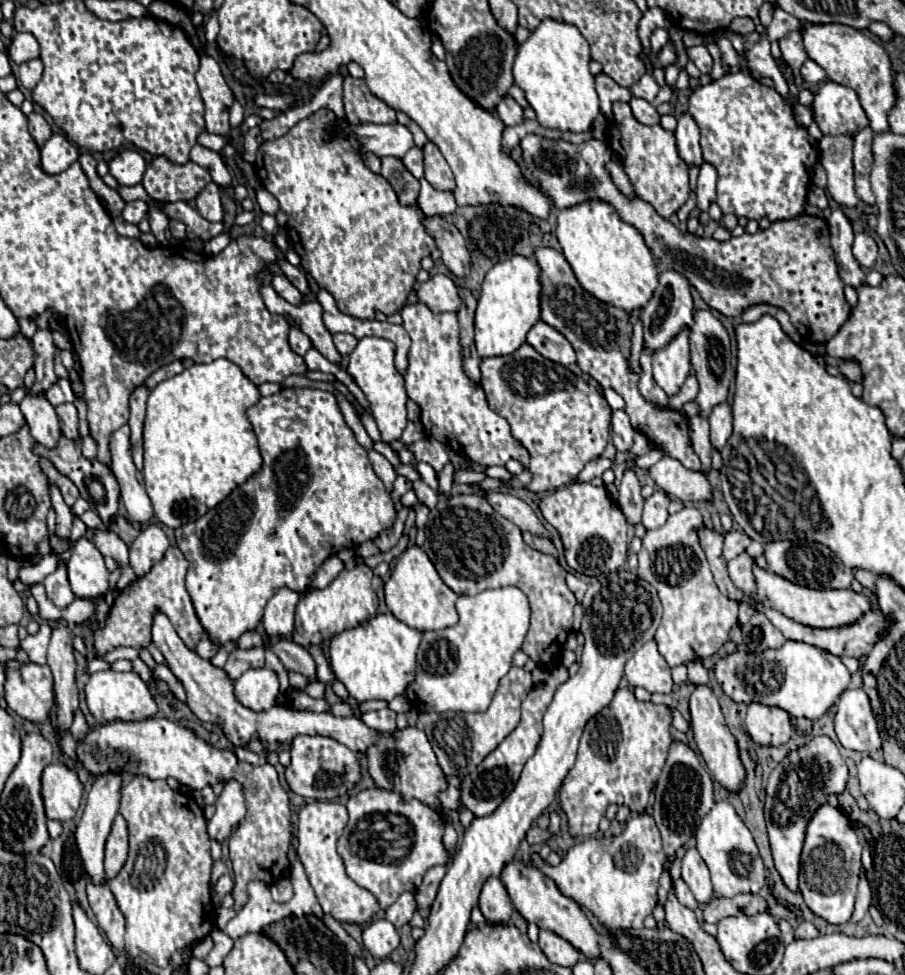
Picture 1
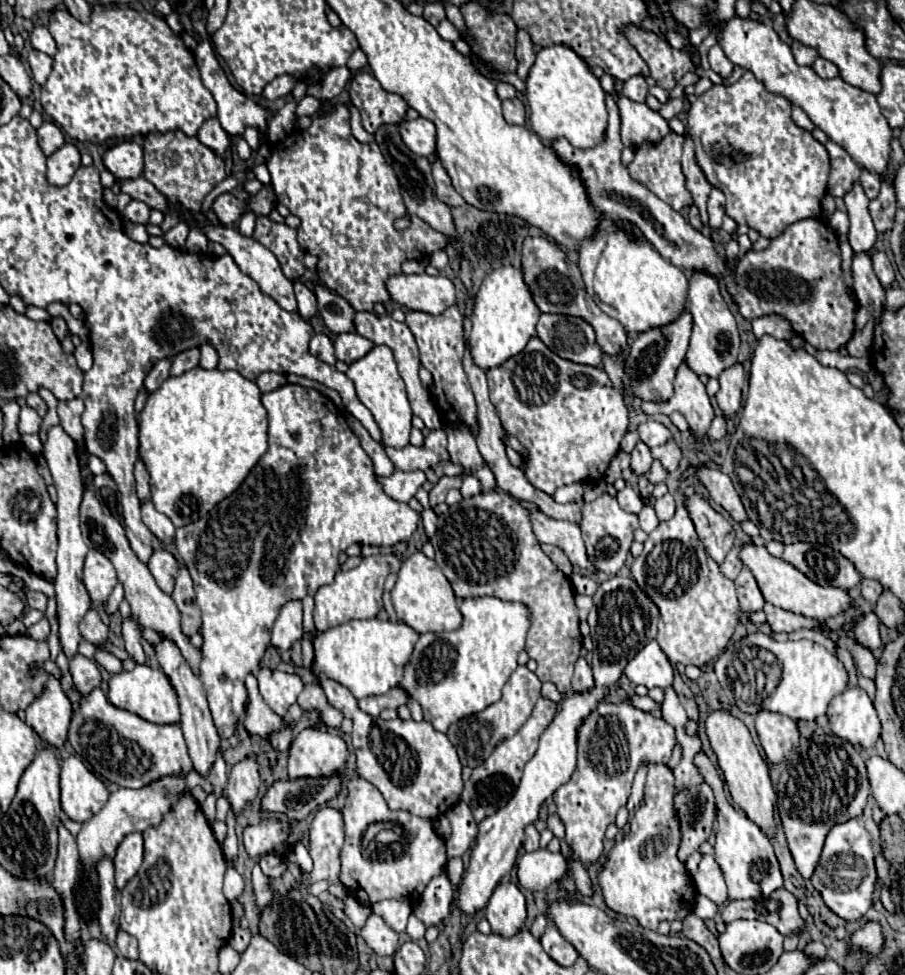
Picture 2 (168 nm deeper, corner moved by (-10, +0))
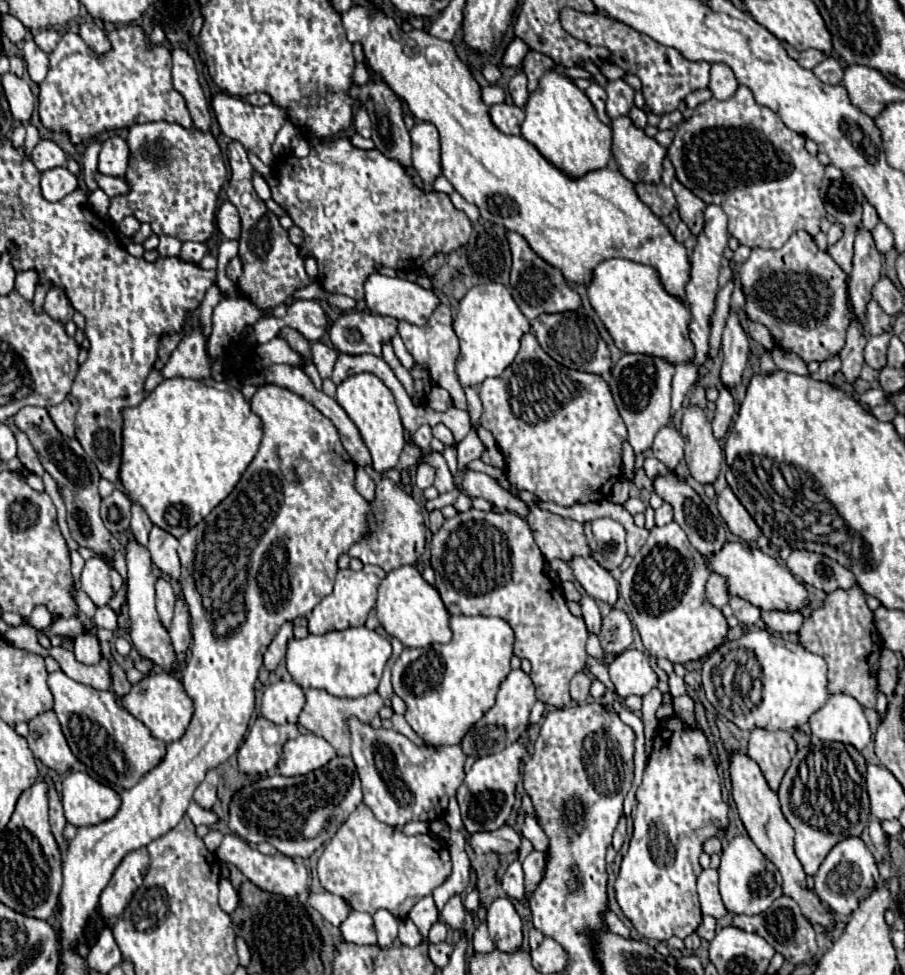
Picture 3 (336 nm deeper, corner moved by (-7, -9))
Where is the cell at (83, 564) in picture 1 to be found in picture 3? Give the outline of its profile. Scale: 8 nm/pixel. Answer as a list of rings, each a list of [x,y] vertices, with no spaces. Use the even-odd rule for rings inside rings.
[[[90,558],[86,560],[82,574],[80,574],[80,584],[82,590],[88,594],[88,598],[96,604],[96,608],[106,606],[112,596],[112,584],[110,584],[110,568],[102,558]]]

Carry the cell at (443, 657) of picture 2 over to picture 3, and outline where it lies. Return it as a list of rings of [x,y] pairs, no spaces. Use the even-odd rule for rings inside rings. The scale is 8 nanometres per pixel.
[[[452,616],[450,628],[452,640],[448,644],[432,644],[430,650],[404,648],[392,668],[394,692],[406,702],[406,722],[432,746],[460,744],[470,726],[494,706],[498,688],[512,670],[510,658],[514,656],[514,630],[506,620],[494,616]]]

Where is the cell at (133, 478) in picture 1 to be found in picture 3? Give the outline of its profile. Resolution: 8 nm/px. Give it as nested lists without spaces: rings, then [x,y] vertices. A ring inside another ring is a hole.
[[[152,526],[148,540],[152,562],[170,578],[180,578],[180,560],[176,548],[178,548],[178,540],[172,534],[168,534],[158,526]]]

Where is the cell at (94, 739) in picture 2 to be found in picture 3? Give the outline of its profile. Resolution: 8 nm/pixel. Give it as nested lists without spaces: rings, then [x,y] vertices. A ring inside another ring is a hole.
[[[64,672],[48,674],[48,688],[54,694],[54,712],[58,714],[72,754],[110,786],[120,786],[124,790],[136,786],[142,776],[156,768],[166,756],[166,742],[154,738],[138,718],[118,706],[112,692],[74,682]]]

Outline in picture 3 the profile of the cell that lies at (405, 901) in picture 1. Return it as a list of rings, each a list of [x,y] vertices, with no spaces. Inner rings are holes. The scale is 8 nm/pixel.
[[[378,910],[374,914],[374,928],[380,948],[392,946],[392,942],[398,938],[398,918],[392,916],[388,910]]]

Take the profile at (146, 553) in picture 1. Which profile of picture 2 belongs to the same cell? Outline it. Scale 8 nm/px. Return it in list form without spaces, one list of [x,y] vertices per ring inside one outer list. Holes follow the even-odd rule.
[[[159,549],[159,551],[155,551],[155,553],[151,555],[147,567],[149,567],[151,575],[155,577],[159,589],[161,589],[163,593],[171,595],[173,583],[175,583],[175,575],[177,575],[177,569],[179,569],[175,557],[173,557],[171,553],[167,553],[165,549]]]

